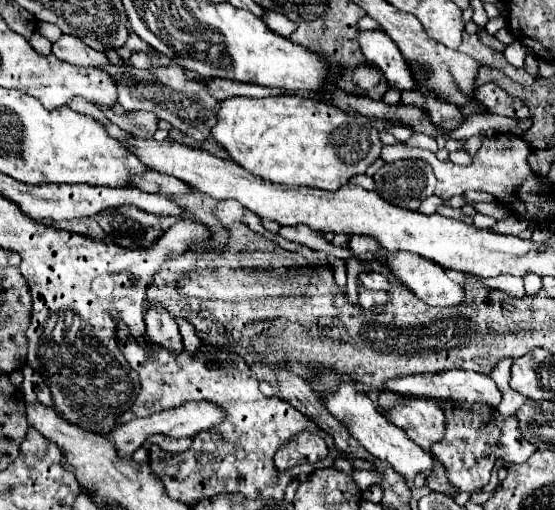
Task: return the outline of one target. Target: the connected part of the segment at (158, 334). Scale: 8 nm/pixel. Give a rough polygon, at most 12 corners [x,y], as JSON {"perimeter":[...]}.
{"perimeter":[[150,304],[146,336],[174,354],[182,352],[178,324],[162,306]]}

